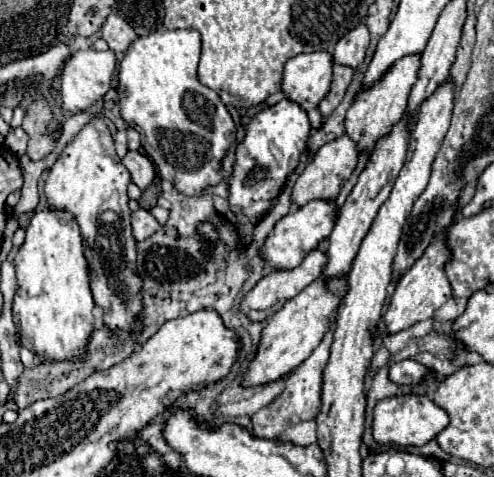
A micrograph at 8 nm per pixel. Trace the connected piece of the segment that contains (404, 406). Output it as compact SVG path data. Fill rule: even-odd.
M414 393L402 397L388 397L376 403L372 411L372 435L378 445L398 445L398 447L422 447L434 439L446 425L448 413L436 407L428 397Z

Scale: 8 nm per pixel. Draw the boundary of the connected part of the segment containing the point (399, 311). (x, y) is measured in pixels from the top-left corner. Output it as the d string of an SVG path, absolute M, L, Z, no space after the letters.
M438 233L434 237L434 241L428 245L428 249L424 251L424 255L396 283L396 289L390 295L390 299L386 303L384 317L382 317L382 323L384 323L382 333L384 335L398 333L402 329L412 327L418 321L430 319L434 315L434 311L450 299L450 283L444 275L444 263L448 259L448 255L450 253L446 249L446 237L444 237L444 233Z

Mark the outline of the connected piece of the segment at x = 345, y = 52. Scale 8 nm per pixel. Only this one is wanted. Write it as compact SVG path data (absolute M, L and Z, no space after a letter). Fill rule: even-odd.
M356 25L348 35L344 35L336 47L334 47L334 61L340 65L348 67L358 67L364 61L366 49L368 49L368 27L366 25Z

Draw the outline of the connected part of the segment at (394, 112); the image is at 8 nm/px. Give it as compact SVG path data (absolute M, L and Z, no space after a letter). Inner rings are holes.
M408 55L396 61L390 67L390 71L372 89L360 93L352 103L352 107L348 109L344 121L344 133L356 143L360 155L362 153L372 155L372 147L376 147L376 139L380 139L380 135L388 135L388 127L392 127L392 123L398 123L400 115L406 113L406 99L416 81L418 67L420 67L418 55Z

